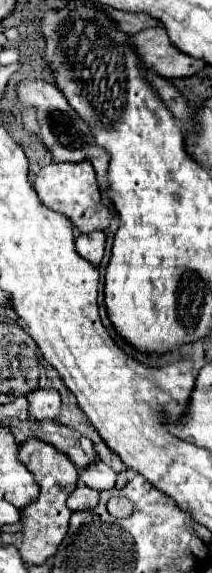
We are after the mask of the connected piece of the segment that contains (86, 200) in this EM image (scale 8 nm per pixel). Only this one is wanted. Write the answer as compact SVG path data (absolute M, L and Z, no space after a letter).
M79 161L79 163L51 163L43 167L35 179L35 191L41 197L41 201L57 211L63 213L65 217L71 219L71 223L81 231L81 233L91 233L91 231L105 231L113 219L113 213L101 203L101 193L99 185L95 179L95 169L89 165L89 161Z

